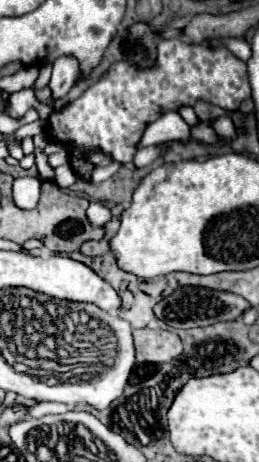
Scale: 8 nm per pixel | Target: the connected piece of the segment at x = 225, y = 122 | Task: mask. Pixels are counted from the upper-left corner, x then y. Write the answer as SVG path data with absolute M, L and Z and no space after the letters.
M220 116L220 118L214 118L210 122L212 130L222 136L222 138L228 138L228 140L236 140L236 128L234 128L234 122L230 116Z

